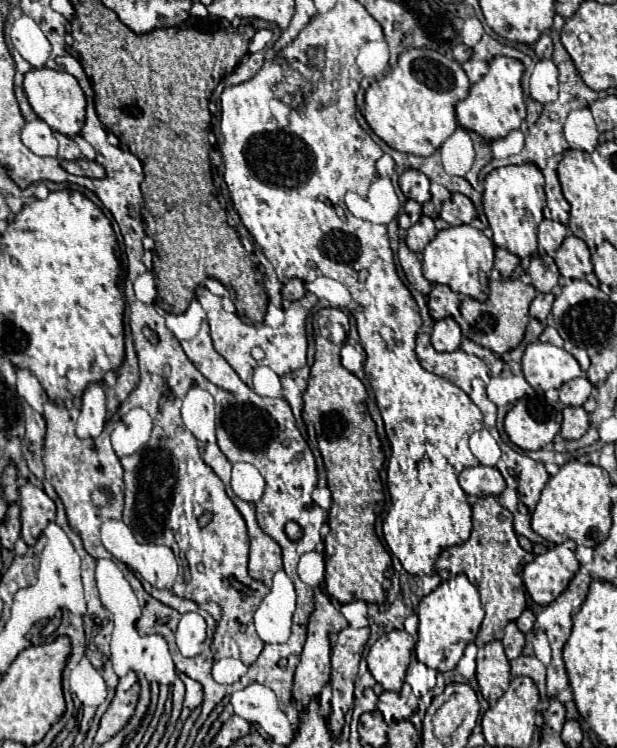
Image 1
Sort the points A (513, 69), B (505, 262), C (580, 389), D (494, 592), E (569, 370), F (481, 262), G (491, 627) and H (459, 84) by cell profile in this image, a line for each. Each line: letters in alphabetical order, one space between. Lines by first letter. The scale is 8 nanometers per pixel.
A
B
C
D G
E
F
H

